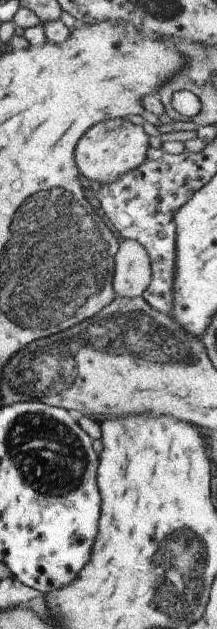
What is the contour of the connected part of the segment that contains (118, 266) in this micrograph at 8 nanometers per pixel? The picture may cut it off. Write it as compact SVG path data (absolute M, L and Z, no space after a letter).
M122 241L115 253L112 287L116 296L130 299L141 296L152 281L148 251L138 241Z

